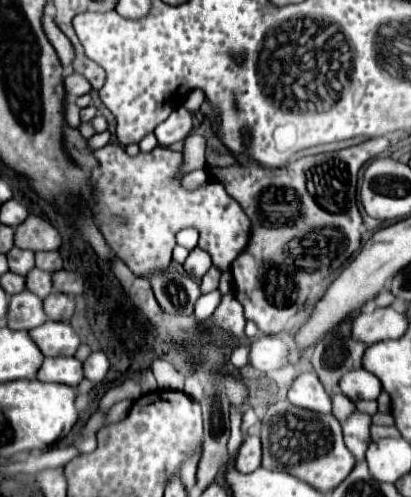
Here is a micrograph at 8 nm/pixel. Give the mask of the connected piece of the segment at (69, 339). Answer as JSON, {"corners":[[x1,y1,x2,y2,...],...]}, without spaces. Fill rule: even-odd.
{"corners":[[47,321,35,329,29,331,29,337,35,341,35,345,41,349,45,357,73,357,73,353,79,347,79,337,67,323]]}

